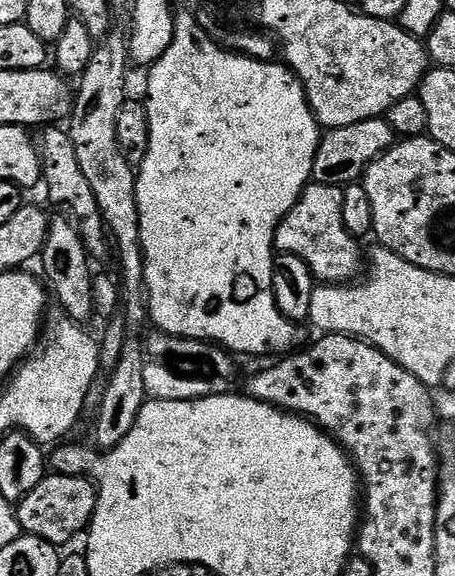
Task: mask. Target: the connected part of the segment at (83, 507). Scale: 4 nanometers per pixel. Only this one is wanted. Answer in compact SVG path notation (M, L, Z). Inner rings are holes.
M47 473L46 478L40 480L40 484L36 484L36 488L32 488L22 502L17 503L18 523L23 531L40 540L48 540L48 544L65 548L78 533L81 535L95 521L94 509L100 506L100 490L90 480L81 474Z

